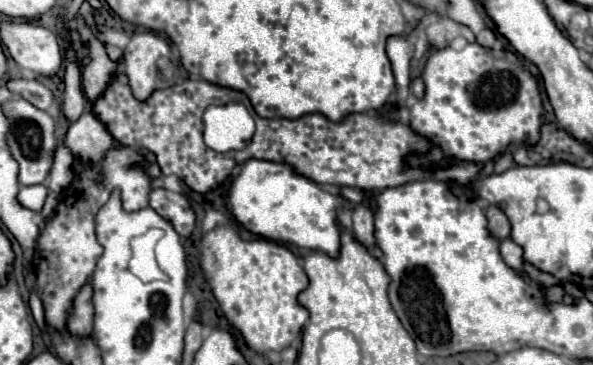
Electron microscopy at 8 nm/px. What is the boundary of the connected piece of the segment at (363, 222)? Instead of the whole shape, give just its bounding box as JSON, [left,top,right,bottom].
[352,202,376,248]

